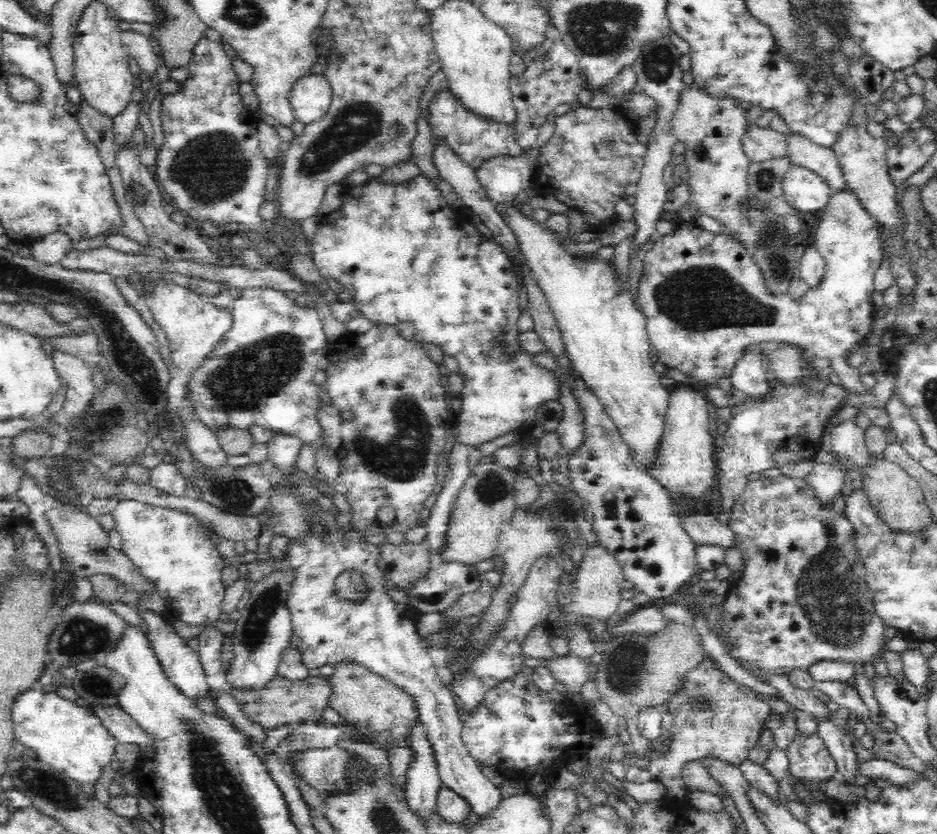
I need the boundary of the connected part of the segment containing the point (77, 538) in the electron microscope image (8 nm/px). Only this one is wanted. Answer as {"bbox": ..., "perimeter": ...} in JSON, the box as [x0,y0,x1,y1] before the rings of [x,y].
{"bbox":[44,506,154,596],"perimeter":[[[58,506],[49,508],[44,515],[50,523],[52,534],[58,540],[62,566],[65,567],[67,572],[71,572],[74,577],[84,579],[95,574],[106,573],[124,581],[128,587],[138,591],[140,596],[154,592],[153,584],[142,578],[132,561],[120,549],[108,546],[108,533],[85,510],[80,511]]]}

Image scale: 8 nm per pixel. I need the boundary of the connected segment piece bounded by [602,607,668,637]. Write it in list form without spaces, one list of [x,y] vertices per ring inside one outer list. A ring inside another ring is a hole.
[[[637,607],[618,621],[618,624],[602,632],[608,632],[611,637],[628,633],[655,633],[661,631],[667,622],[668,619],[656,607]]]

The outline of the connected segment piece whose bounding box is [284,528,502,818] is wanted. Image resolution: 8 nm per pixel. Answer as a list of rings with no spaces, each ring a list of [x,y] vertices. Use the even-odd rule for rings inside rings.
[[[348,528],[337,534],[326,532],[321,537],[306,536],[300,542],[288,544],[284,555],[296,569],[296,578],[286,600],[292,616],[289,644],[300,649],[304,665],[318,669],[324,664],[346,659],[368,667],[400,687],[412,697],[418,718],[426,726],[442,785],[466,799],[478,818],[493,809],[502,800],[500,788],[482,774],[462,741],[461,731],[465,723],[448,685],[442,682],[434,660],[428,655],[427,640],[416,631],[419,614],[396,603],[386,593],[383,572],[375,565],[379,545],[364,541],[358,531]],[[354,571],[365,582],[365,598],[357,601],[340,598],[334,590],[334,580]]]

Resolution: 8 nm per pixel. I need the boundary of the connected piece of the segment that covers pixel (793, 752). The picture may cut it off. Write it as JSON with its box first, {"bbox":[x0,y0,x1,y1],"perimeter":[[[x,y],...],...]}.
{"bbox":[786,731,837,784],"perimeter":[[[818,731],[810,736],[798,732],[786,753],[789,772],[793,776],[808,778],[818,784],[832,779],[837,774],[836,761]]]}

